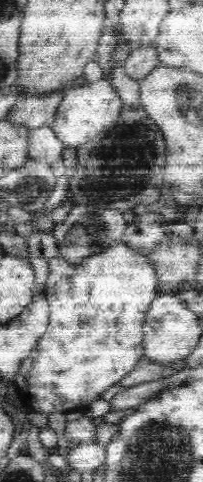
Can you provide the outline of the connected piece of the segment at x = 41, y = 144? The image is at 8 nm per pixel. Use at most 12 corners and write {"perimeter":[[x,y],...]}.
{"perimeter":[[51,125],[31,129],[28,159],[49,166],[65,148]]}

